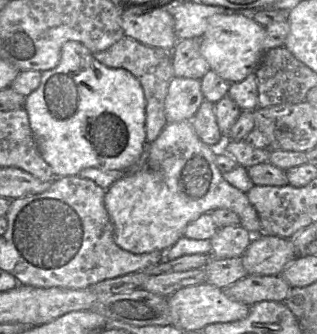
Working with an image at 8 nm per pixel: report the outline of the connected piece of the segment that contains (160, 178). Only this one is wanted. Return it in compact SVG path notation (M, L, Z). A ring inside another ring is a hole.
M191 120L168 123L148 147L148 159L144 167L132 176L124 177L106 189L105 208L114 228L116 244L131 253L142 254L165 251L183 236L186 226L203 213L216 209L228 209L236 213L240 226L253 236L262 233L259 216L249 202L246 193L230 185L215 164L220 147L203 143L194 132Z

